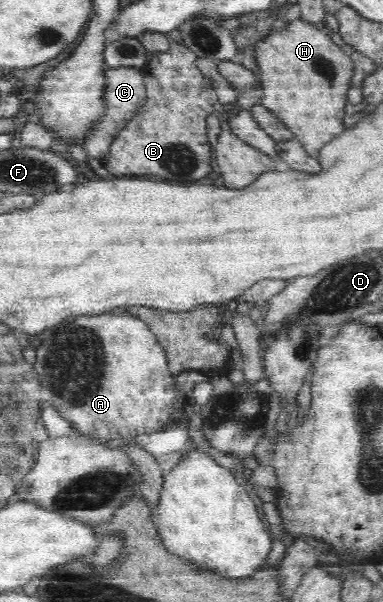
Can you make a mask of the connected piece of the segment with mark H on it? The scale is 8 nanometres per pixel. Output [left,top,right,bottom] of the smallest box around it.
[249,19,354,157]

